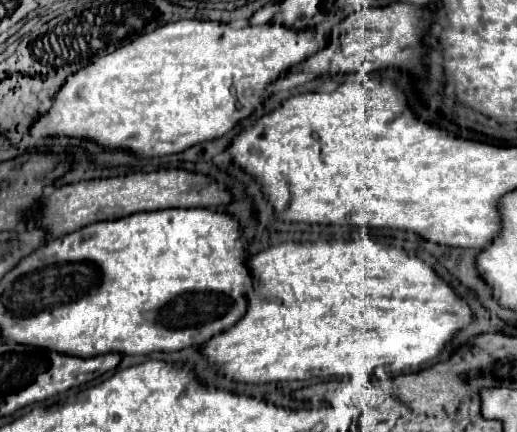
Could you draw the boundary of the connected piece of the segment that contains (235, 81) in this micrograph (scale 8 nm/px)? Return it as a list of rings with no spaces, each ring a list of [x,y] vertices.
[[[175,21],[153,33],[119,47],[111,55],[97,59],[67,79],[55,95],[53,107],[43,115],[35,129],[41,135],[73,135],[87,137],[105,147],[127,147],[141,157],[157,157],[185,151],[197,143],[213,141],[227,135],[239,121],[251,117],[267,99],[269,87],[287,75],[291,67],[309,59],[329,35],[313,27],[291,31],[279,23],[245,25],[233,29],[221,21]]]

